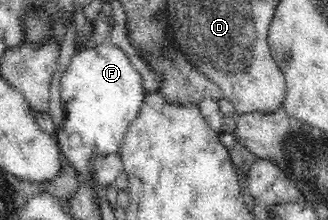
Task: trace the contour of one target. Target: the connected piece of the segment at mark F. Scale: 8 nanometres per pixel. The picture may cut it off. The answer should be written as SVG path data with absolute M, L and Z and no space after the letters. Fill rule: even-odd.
M106 40L105 43L101 43L93 49L85 47L73 54L69 66L60 77L60 84L61 106L64 113L63 125L56 133L60 154L69 161L69 166L75 168L81 184L83 181L92 181L98 189L100 185L90 171L90 162L97 155L118 154L123 137L129 131L129 127L133 125L133 121L139 117L141 107L147 99L141 73L133 67L131 59L117 45Z

